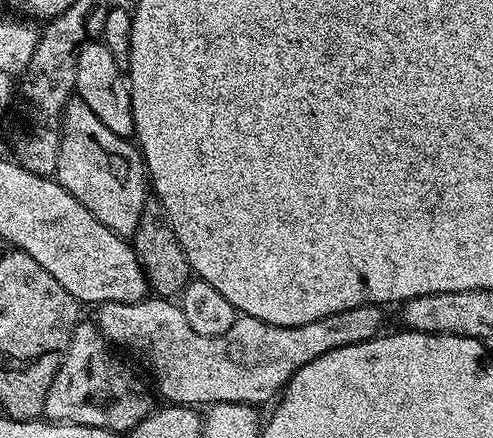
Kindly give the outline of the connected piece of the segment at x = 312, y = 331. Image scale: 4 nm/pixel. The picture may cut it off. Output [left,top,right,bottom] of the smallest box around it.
[94,298,384,406]

